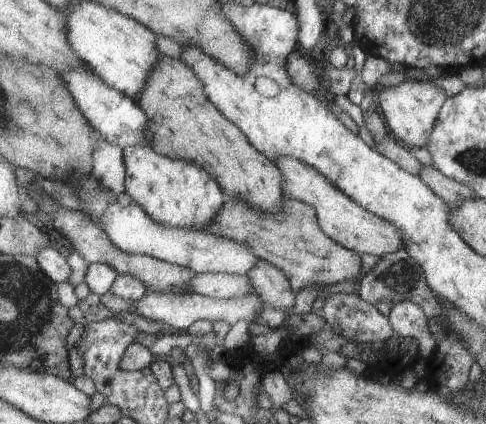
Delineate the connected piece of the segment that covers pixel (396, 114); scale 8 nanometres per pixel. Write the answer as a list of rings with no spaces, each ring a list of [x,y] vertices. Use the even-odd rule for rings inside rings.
[[[404,80],[393,86],[381,87],[376,90],[377,108],[385,118],[390,131],[400,142],[409,147],[426,147],[434,128],[438,123],[439,113],[449,100],[443,87],[433,82],[417,82]]]

